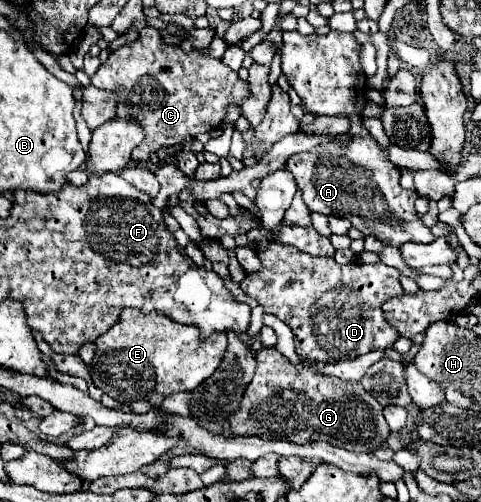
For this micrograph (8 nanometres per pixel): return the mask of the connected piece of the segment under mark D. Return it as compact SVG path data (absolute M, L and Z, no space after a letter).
M275 239L267 245L265 251L257 253L261 259L261 271L247 275L241 281L243 293L255 297L259 305L265 309L265 313L271 313L285 321L293 333L295 333L295 351L299 357L307 357L315 363L339 363L345 359L355 359L359 355L365 355L375 349L393 347L393 343L399 339L395 327L383 319L383 303L385 299L395 299L403 295L401 287L401 273L395 267L389 267L385 263L347 263L341 265L332 257L313 257L307 253L297 251L295 247L275 243Z

